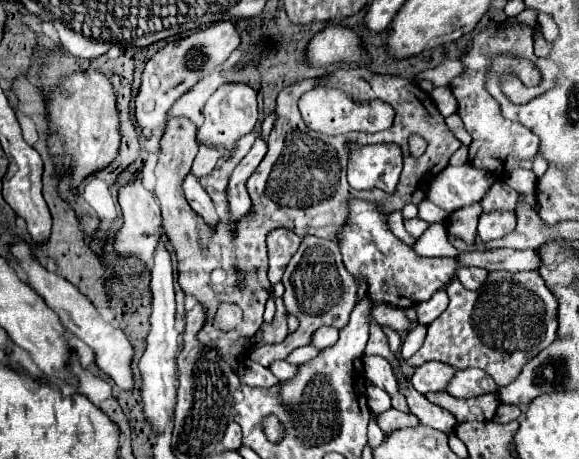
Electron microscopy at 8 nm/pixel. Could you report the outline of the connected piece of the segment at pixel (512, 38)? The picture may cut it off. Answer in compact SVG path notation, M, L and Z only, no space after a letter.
M502 24L496 26L488 26L484 32L476 34L472 38L472 42L464 48L464 52L458 56L458 60L464 64L464 72L458 74L452 82L450 82L450 90L454 94L454 98L458 100L458 114L464 122L464 126L468 128L470 136L472 136L472 144L470 144L470 164L476 168L486 168L488 172L492 172L494 176L498 176L500 180L510 172L510 168L514 164L518 164L520 160L530 160L534 158L534 154L538 152L538 136L534 136L526 126L518 124L518 122L510 122L500 114L500 106L498 102L486 92L484 88L484 78L490 70L490 56L494 54L520 54L522 58L532 60L540 72L542 72L542 84L532 88L532 98L540 96L547 90L554 88L554 84L558 82L558 72L560 68L556 66L556 62L552 62L550 58L538 58L534 54L534 34L536 28L528 26L528 24L510 24L506 28L502 28Z

